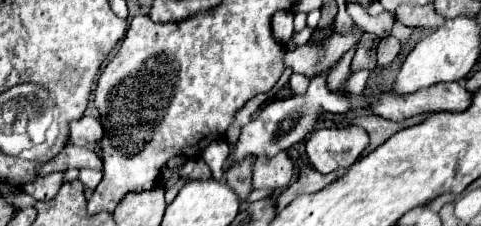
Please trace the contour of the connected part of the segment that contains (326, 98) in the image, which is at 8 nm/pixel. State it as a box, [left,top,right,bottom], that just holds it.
[231,72,351,164]

